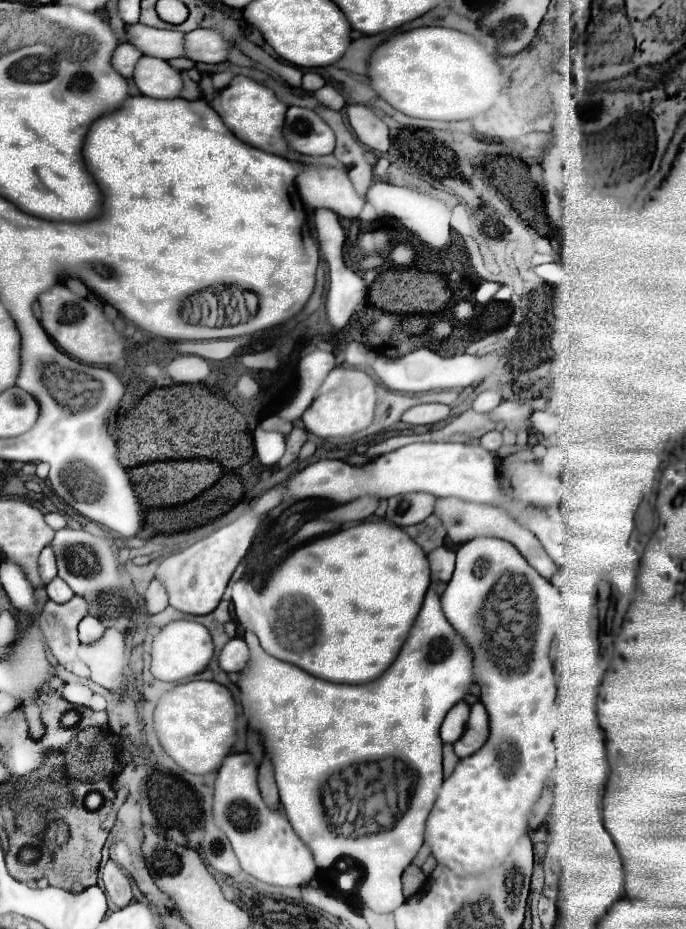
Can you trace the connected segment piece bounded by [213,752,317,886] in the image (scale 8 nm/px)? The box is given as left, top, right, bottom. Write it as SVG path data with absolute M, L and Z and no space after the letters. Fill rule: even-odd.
M231 754L223 762L215 780L213 798L215 824L227 834L241 868L271 886L307 886L317 872L311 850L291 828L287 816L279 810L271 810L257 786L257 764L251 754Z

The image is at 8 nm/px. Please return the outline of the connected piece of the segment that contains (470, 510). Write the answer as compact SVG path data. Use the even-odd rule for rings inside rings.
M439 498L437 504L435 504L435 514L441 518L443 526L447 528L447 536L455 542L455 544L461 544L461 542L467 542L467 540L473 540L475 536L495 536L495 538L503 538L511 544L515 544L515 548L519 548L519 552L523 554L523 558L547 580L551 580L559 566L549 558L549 554L545 552L545 548L541 546L541 542L525 528L521 528L519 524L515 524L511 518L505 516L505 512L499 512L499 508L491 508L487 504L467 504L463 500L443 500Z

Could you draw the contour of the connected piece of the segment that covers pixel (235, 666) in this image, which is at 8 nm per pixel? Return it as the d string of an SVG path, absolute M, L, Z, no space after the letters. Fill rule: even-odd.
M233 638L225 644L219 656L219 666L225 672L243 672L249 664L249 646L243 638Z

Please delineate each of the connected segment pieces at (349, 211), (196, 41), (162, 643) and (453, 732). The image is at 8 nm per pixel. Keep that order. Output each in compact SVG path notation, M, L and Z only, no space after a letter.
M299 162L303 166L297 176L297 190L303 202L309 208L329 208L339 218L357 218L365 206L365 198L357 194L353 182L347 176L347 168L325 166L325 164L309 164Z
M199 28L187 34L185 40L187 58L193 62L205 62L205 64L219 64L227 60L227 54L231 50L231 42L223 38L217 30Z
M177 620L161 628L161 632L153 638L153 662L151 662L151 674L157 680L163 682L181 682L191 676L197 676L199 672L207 670L211 658L213 658L215 646L211 640L209 630L203 624L191 622L191 620Z
M459 702L455 704L455 708L451 708L451 712L447 714L443 726L441 726L441 738L447 744L455 744L465 730L465 724L469 720L469 704L467 702Z

